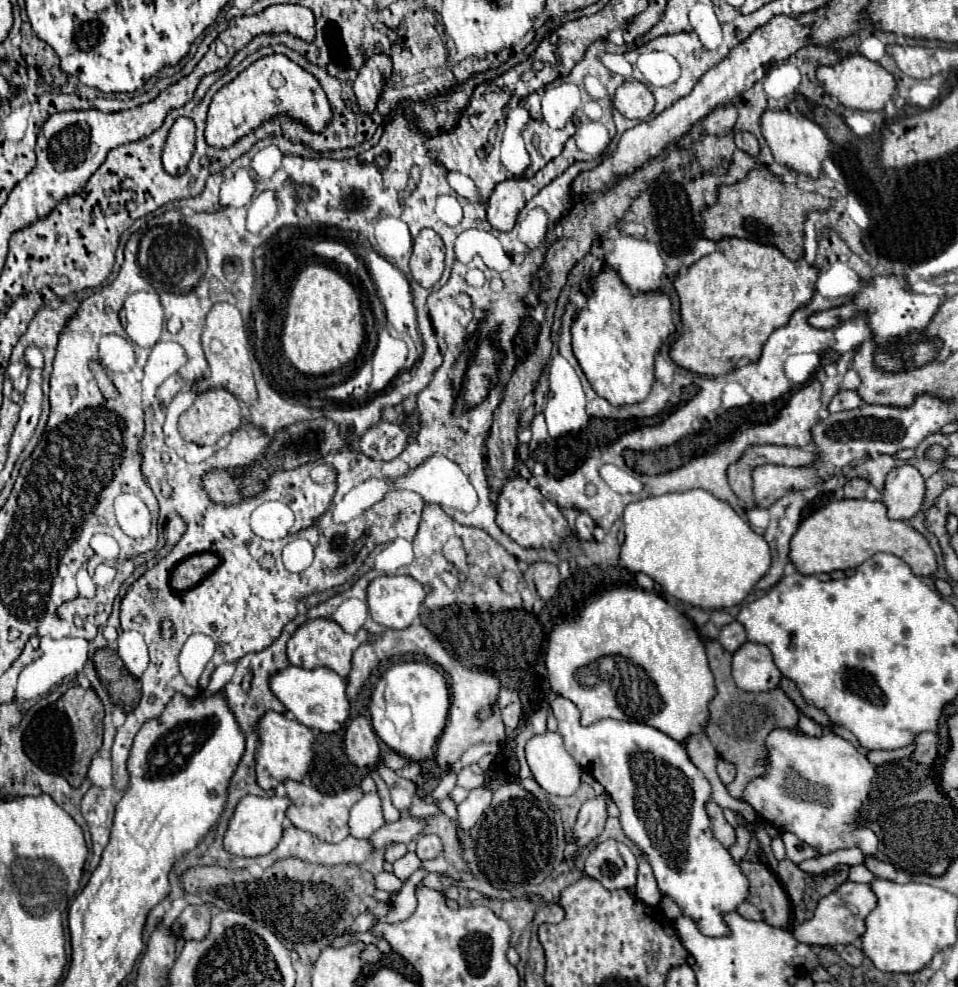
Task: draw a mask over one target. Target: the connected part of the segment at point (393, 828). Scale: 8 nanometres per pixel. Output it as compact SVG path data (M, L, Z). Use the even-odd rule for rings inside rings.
M399 818L397 822L385 822L375 834L371 834L369 844L373 846L373 850L383 850L395 842L409 844L421 830L423 830L421 822L413 818Z

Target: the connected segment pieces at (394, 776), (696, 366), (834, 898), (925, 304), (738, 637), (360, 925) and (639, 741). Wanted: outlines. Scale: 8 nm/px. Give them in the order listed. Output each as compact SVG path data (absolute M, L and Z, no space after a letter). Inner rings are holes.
M377 766L379 776L383 778L383 782L387 784L389 792L391 792L391 802L397 810L403 810L411 804L411 800L415 798L415 784L411 780L401 778L397 772L389 770L387 766Z
M741 238L717 242L717 250L697 260L685 276L675 278L681 300L681 338L673 344L671 360L701 376L723 376L741 358L757 362L773 330L785 326L791 314L811 302L817 268L805 260L791 262L777 248Z
M843 882L837 890L827 894L819 900L817 910L811 920L799 924L795 928L795 938L803 944L817 944L817 946L839 946L839 944L853 944L865 932L865 916L873 910L877 898L871 890L871 884L857 884L857 882Z
M877 276L869 284L863 286L863 292L853 298L853 302L831 308L825 312L819 312L809 318L811 326L815 328L833 328L839 322L845 322L853 318L857 312L867 312L869 314L869 324L873 328L873 338L879 342L881 348L885 348L893 338L903 338L911 330L925 330L925 326L931 322L933 314L939 310L941 298L939 296L925 296L925 294L913 294L907 288L907 282L901 276Z
M731 622L731 624L727 624L727 626L723 626L721 628L721 632L719 632L719 638L717 638L719 642L721 642L721 646L727 650L727 652L735 652L741 644L745 644L747 642L747 636L745 636L745 628L739 624L739 622Z
M361 914L361 916L357 916L355 922L353 922L353 930L355 930L355 932L369 932L377 922L379 922L379 920L377 920L373 914Z
M555 696L555 700L551 702L551 710L559 722L557 732L565 742L565 750L577 760L583 772L591 774L601 786L607 788L621 812L619 818L625 834L641 848L641 852L647 854L661 894L671 896L681 906L685 916L697 920L699 930L705 936L717 938L729 934L723 922L723 914L733 912L747 898L749 880L741 872L739 864L733 862L727 848L723 848L711 832L711 822L705 812L705 804L711 798L711 784L707 782L703 772L689 760L685 746L651 726L641 726L639 722L621 722L607 718L585 728L579 724L577 706L563 696Z

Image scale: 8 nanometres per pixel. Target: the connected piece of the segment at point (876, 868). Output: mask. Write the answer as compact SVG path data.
M865 856L865 866L867 866L877 878L895 880L895 876L897 876L897 870L895 870L893 864L889 864L889 862L881 862L881 860L873 858L873 856Z

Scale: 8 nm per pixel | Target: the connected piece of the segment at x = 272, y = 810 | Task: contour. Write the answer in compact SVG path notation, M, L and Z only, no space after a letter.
M245 796L225 834L225 850L233 856L247 856L247 858L255 858L255 856L265 856L271 850L277 848L277 842L281 842L281 834L283 834L283 820L285 820L285 812L289 808L289 800L287 798L277 798L277 796L269 796L269 798L261 798L261 796Z

